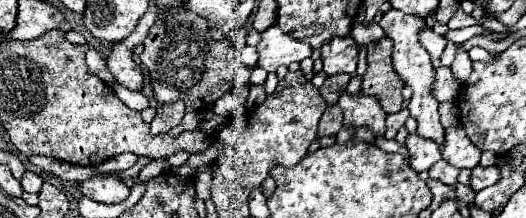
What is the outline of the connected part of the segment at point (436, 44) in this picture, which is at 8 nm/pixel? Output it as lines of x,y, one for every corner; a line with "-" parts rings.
424,26
422,32
420,32
420,44
422,44
422,46
428,50
428,54
432,56
432,66
434,66
434,70
438,70
438,68
440,68
440,56
442,56
442,52
444,52
444,48
446,48
446,38
440,36
440,34
436,34
436,32
432,32
428,26

